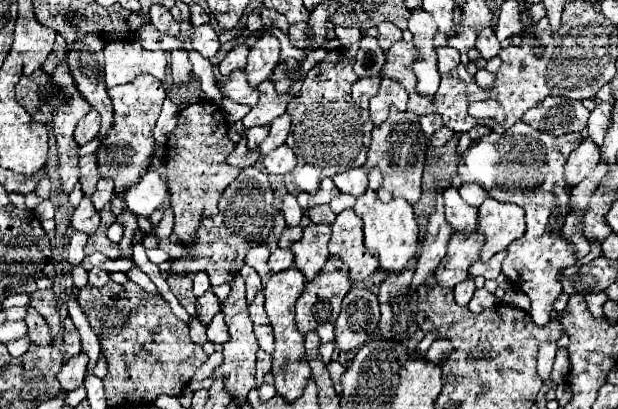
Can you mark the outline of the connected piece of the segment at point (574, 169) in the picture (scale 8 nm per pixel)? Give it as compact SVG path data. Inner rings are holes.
M584 138L570 154L564 172L566 172L566 180L570 182L570 186L574 186L576 182L584 180L600 162L600 148L590 140Z

